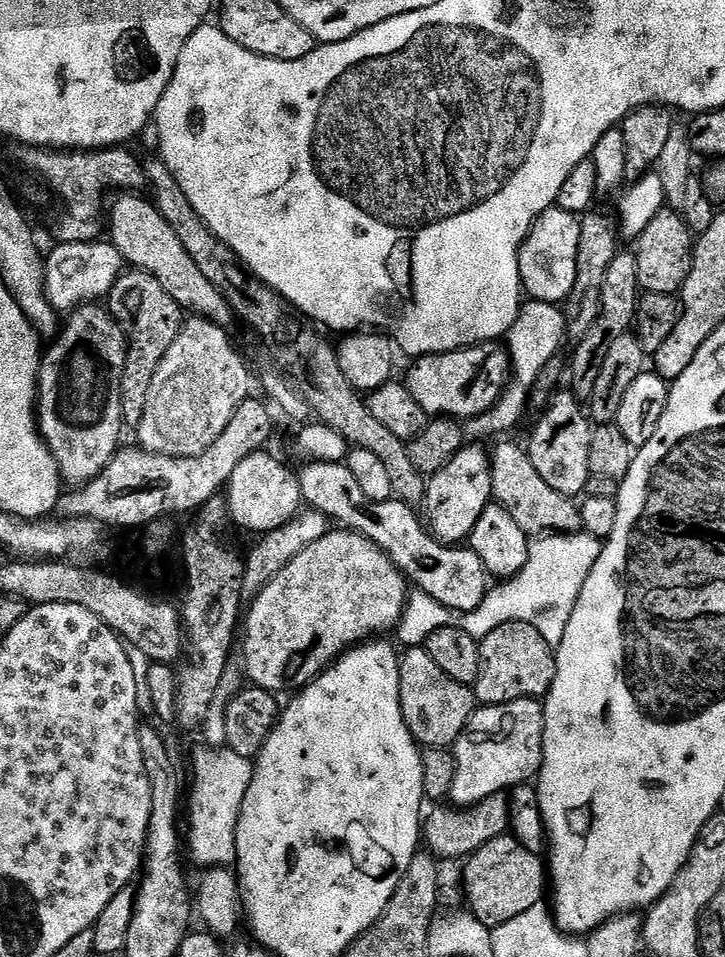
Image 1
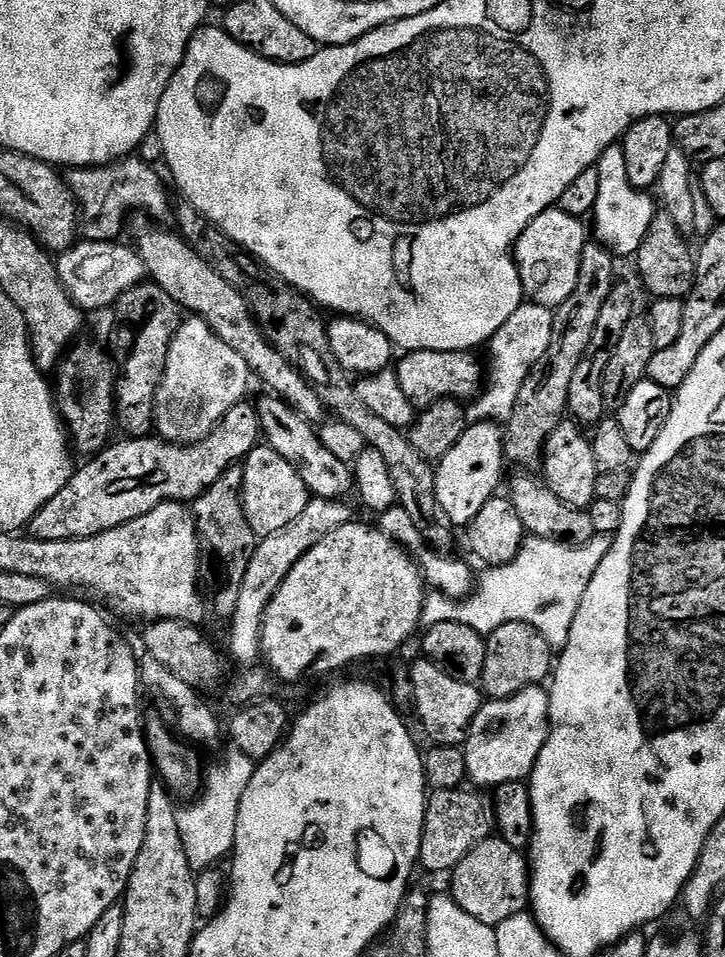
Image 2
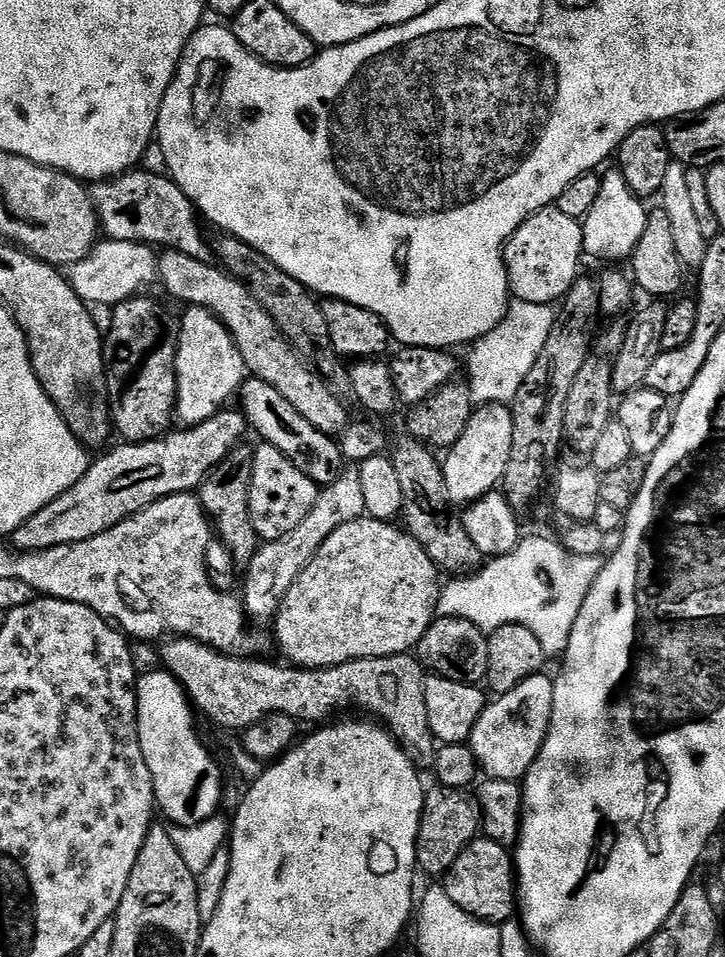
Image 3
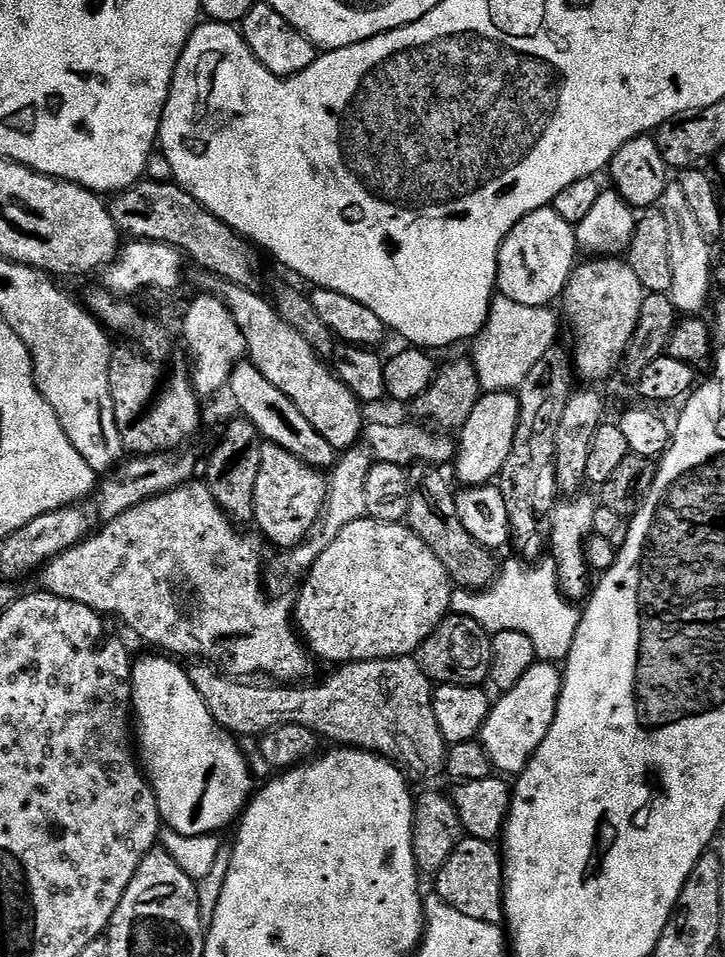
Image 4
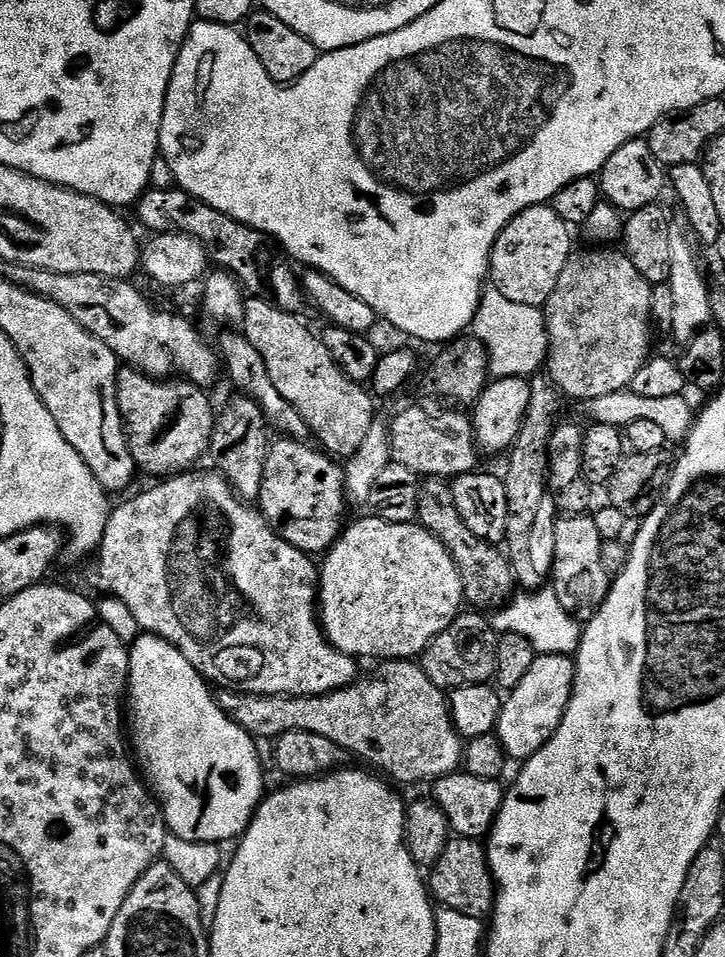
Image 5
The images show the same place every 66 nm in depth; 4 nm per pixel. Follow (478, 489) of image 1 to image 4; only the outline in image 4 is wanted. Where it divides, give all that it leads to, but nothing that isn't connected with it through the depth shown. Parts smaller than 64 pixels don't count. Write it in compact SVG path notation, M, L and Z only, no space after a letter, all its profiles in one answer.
M515 391L487 392L477 400L470 418L466 418L458 432L458 447L454 469L464 486L491 484L497 479L510 458L510 446L514 446L514 430L518 430L520 398Z

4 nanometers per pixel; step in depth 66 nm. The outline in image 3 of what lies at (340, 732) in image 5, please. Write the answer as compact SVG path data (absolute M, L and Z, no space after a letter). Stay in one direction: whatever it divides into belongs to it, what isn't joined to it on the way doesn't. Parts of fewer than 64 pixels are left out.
M185 636L165 639L159 649L159 654L163 667L188 693L188 699L191 700L195 711L201 717L204 715L206 719L213 720L220 728L243 730L275 712L286 714L297 722L304 723L305 720L306 723L312 724L308 726L316 726L340 714L335 714L335 712L340 712L343 708L369 708L373 712L371 715L395 736L400 747L412 759L413 764L431 765L436 756L438 741L430 730L430 720L426 718L426 696L424 694L426 672L415 655L362 658L342 662L338 666L329 668L297 668L285 666L283 663L280 663L281 665L271 664L270 661L264 660L268 658L228 656L224 652L215 652L210 646Z

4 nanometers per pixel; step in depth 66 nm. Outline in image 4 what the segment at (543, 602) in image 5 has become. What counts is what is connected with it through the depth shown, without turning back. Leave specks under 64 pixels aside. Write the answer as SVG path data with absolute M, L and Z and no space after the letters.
M511 558L503 561L491 584L478 592L456 590L452 593L451 611L457 616L474 618L489 632L495 634L502 630L518 630L518 634L526 634L530 642L534 642L537 657L544 662L564 662L570 654L570 646L574 646L574 634L580 625L581 609L568 601L560 591L560 580L556 577L556 563L550 558L541 558L529 562L523 558Z

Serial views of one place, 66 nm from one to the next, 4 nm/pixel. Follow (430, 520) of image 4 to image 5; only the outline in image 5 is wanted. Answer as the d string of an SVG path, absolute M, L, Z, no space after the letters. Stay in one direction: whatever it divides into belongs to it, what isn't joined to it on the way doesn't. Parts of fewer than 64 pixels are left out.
M428 478L421 483L416 520L420 527L434 534L434 538L446 546L450 558L454 558L462 574L464 599L473 609L495 610L508 603L514 592L512 564L497 545L478 538L478 534L462 522L462 514L458 514L458 506L454 506L454 494L447 479Z

